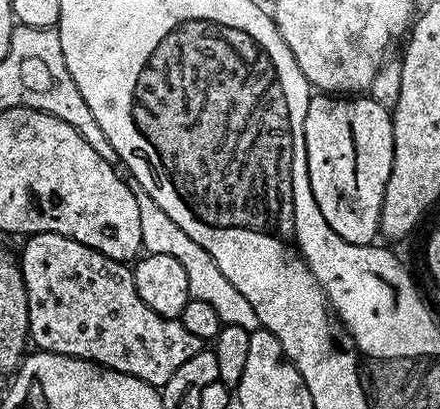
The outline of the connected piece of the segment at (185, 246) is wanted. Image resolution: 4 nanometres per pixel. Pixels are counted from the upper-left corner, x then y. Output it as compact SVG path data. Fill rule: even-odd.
M132 180L130 186L133 191L133 199L137 199L137 211L141 211L143 249L147 253L173 255L173 259L177 259L177 263L181 263L181 267L185 267L185 275L189 279L189 291L192 297L205 299L205 303L209 303L216 309L217 315L222 319L224 325L236 325L252 331L260 328L257 311L253 311L253 303L249 303L249 299L245 299L245 295L241 295L241 291L237 291L237 287L233 287L233 283L229 283L229 279L225 279L225 275L221 275L221 267L217 267L217 263L211 258L209 251L205 251L205 247L201 247L201 243L193 243L193 239L189 239L189 235L185 235L185 231L181 231L181 227L177 227L177 223L173 223L173 219L169 219L169 215L165 215L165 211L161 211L161 207L157 207L157 203L147 194L145 187L141 187L141 183Z

